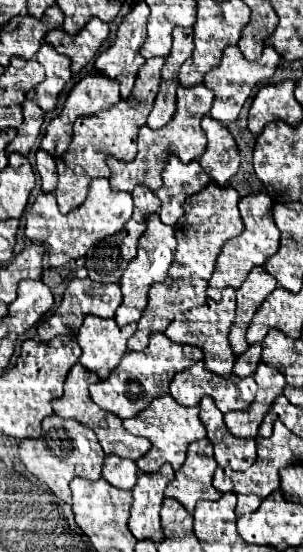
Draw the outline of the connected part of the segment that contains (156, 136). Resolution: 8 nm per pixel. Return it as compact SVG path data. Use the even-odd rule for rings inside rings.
M197 84L193 88L177 88L177 112L171 118L171 122L159 130L151 130L147 126L139 128L139 152L135 160L131 162L119 162L109 158L109 168L111 168L111 188L115 192L133 192L135 186L143 184L149 190L157 190L161 186L161 172L165 170L165 158L177 156L181 162L193 162L199 160L207 138L203 138L203 128L201 128L201 118L209 114L213 102L211 90L207 90L203 84Z

